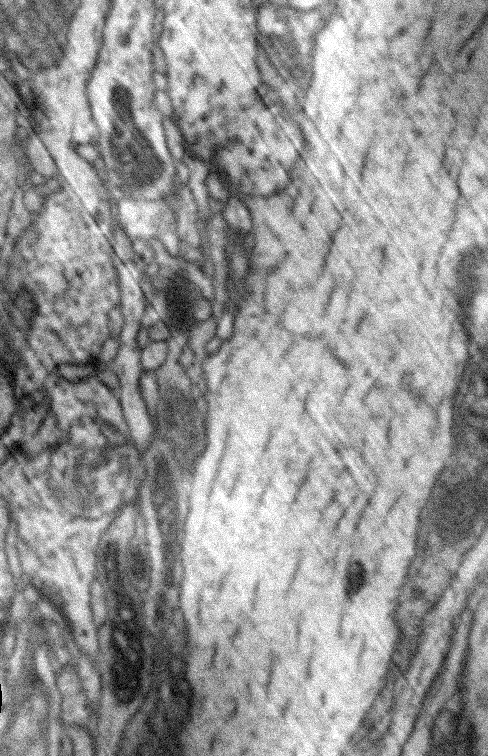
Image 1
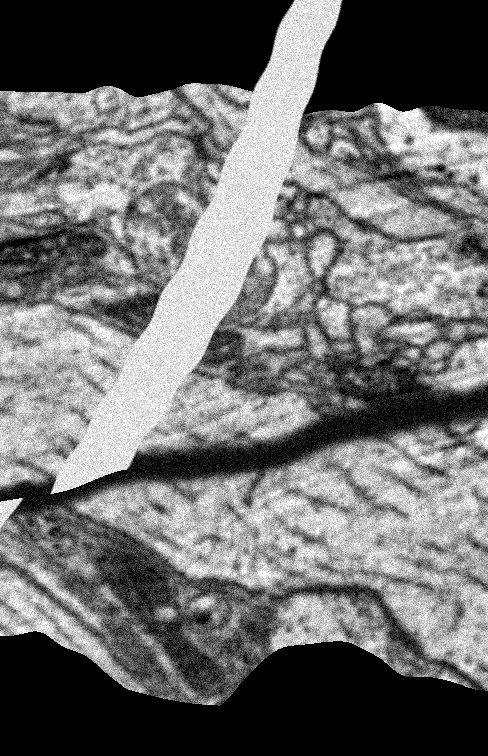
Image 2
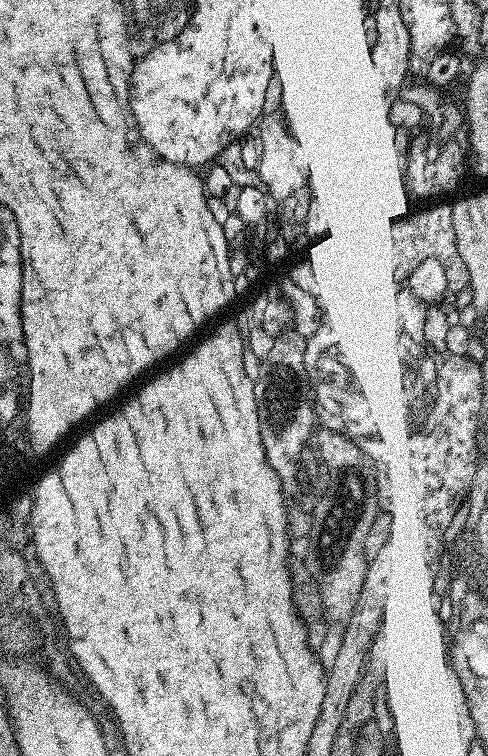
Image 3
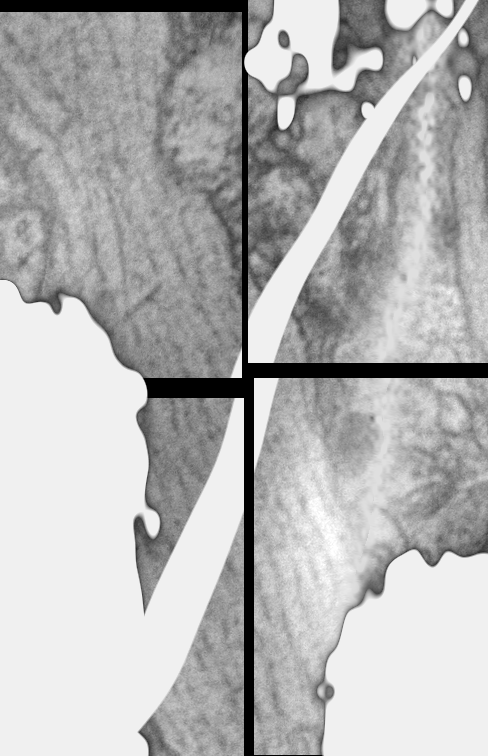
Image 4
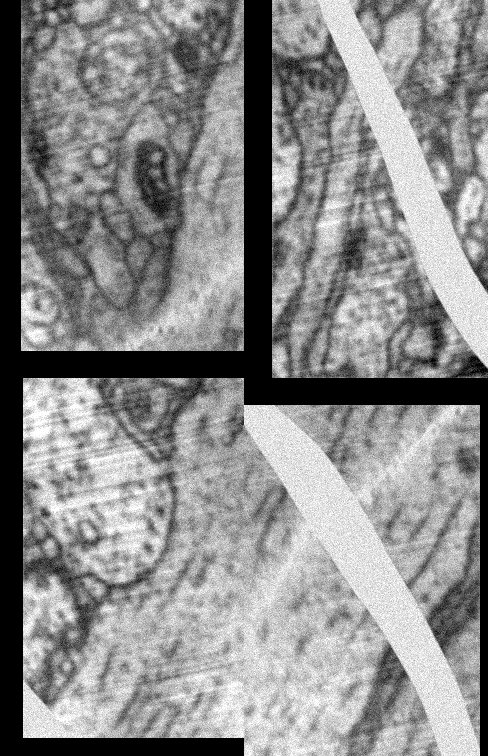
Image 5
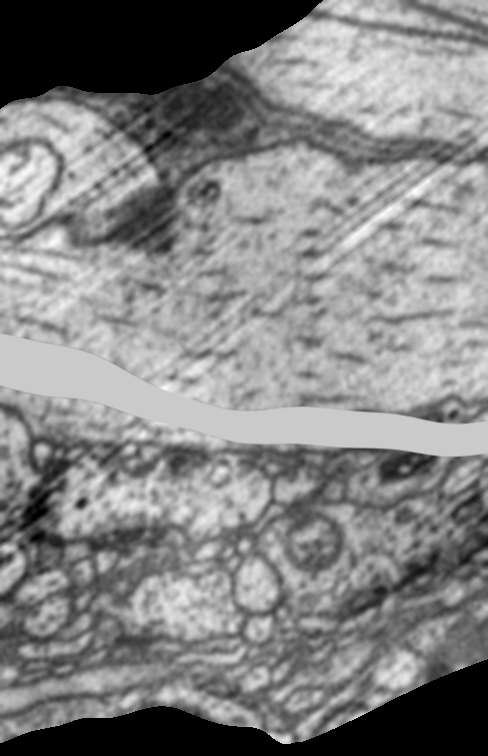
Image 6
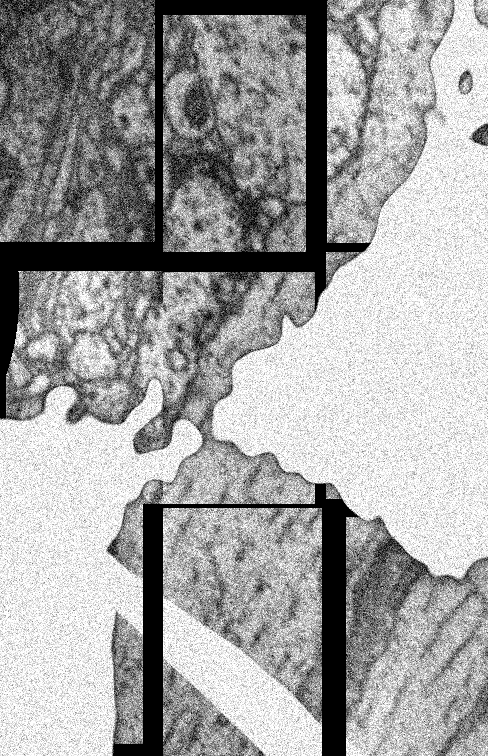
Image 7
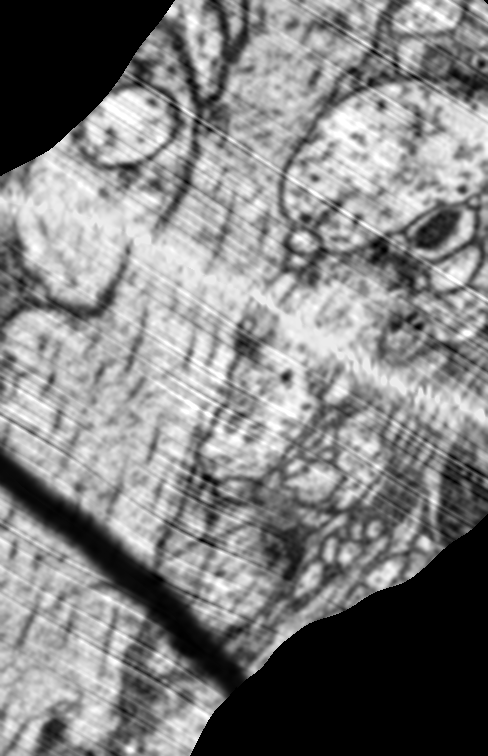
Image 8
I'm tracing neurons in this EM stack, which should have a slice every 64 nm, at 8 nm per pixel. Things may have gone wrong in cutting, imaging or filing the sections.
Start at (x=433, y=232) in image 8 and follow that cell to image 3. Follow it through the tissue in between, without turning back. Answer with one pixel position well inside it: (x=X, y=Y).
(x=284, y=166)

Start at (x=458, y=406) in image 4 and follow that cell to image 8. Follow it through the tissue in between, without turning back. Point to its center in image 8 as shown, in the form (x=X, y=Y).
(x=316, y=482)

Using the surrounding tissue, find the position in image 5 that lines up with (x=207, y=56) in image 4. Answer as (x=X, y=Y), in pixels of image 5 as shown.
(x=128, y=450)

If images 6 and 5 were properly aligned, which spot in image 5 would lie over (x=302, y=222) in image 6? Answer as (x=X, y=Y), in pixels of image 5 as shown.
(x=393, y=538)

